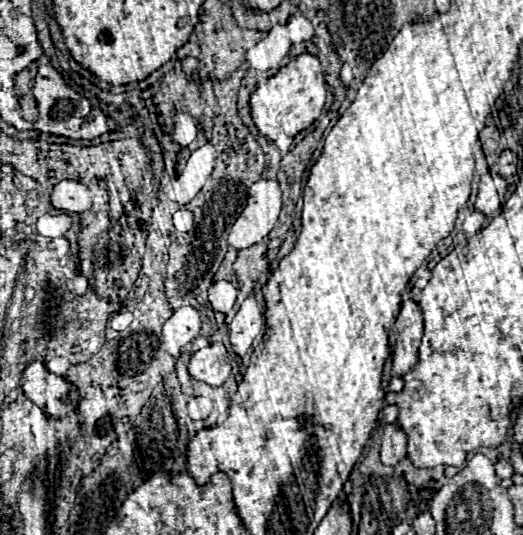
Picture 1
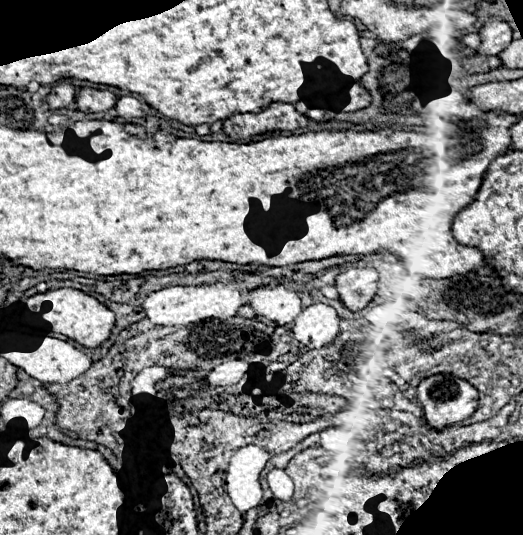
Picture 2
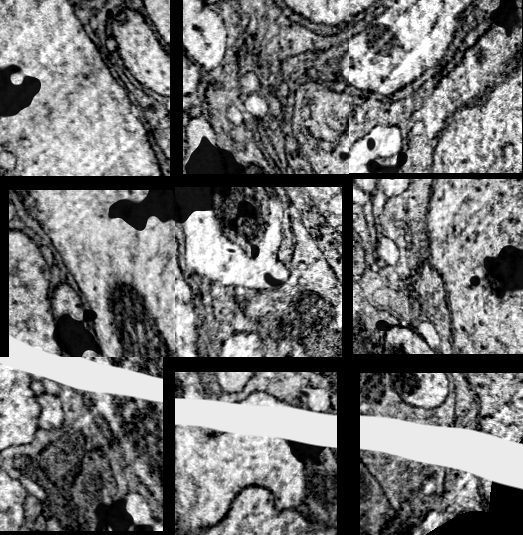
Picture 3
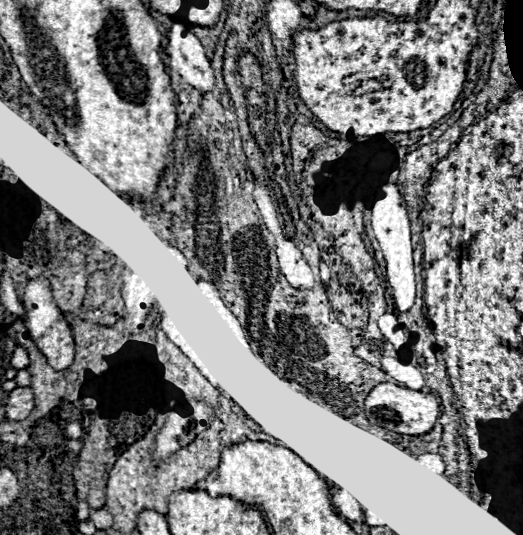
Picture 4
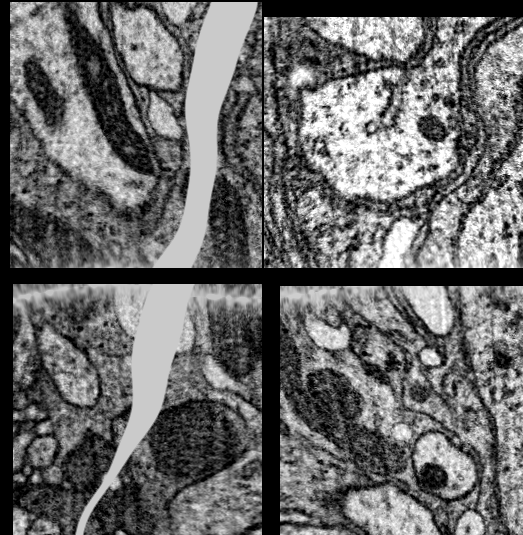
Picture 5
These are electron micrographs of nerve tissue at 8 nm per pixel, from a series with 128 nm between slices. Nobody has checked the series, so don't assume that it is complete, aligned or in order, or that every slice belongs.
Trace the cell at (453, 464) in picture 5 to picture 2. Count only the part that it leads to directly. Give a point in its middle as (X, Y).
(446, 400)

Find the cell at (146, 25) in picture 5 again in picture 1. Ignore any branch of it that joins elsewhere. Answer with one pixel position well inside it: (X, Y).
(286, 104)

